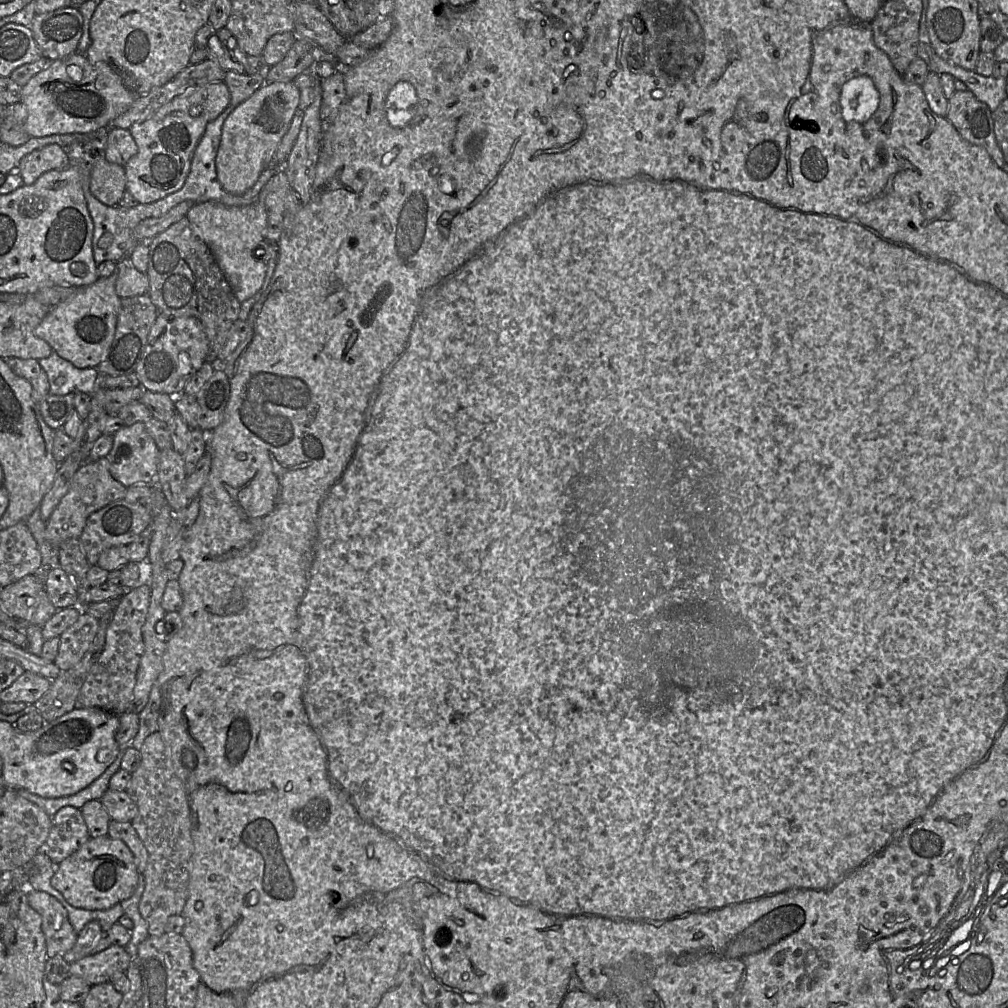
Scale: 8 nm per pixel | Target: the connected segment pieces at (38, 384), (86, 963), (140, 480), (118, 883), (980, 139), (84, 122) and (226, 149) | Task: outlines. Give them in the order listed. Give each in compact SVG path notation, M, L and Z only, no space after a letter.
M16 357L4 359L9 368L18 376L26 379L31 385L32 399L36 404L49 394L49 382L46 372L37 359L20 359Z
M111 944L106 949L70 963L69 975L78 976L90 986L110 982L116 972L125 972L131 956L122 946Z
M143 422L123 426L113 435L113 444L106 459L114 479L126 488L133 485L155 485L157 481L160 450Z
M90 837L76 852L55 865L51 885L76 908L107 910L131 897L138 883L134 855L121 839Z
M969 89L954 91L948 100L946 118L965 140L982 146L997 166L1004 165L1004 156L995 138L992 112Z
M74 53L64 59L50 61L44 70L21 87L21 102L26 106L28 113L25 130L30 137L94 133L100 128L110 128L111 121L128 110L136 97L107 63L91 64L85 55Z
M293 81L264 83L225 119L216 155L216 174L226 192L245 194L272 164L278 146L298 111L299 90Z

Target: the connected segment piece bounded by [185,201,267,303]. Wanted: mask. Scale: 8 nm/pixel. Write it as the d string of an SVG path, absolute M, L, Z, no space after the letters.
M215 201L194 204L185 215L212 252L219 268L240 303L251 298L261 288L267 265L256 257L255 248L265 250L263 231L267 213L260 202L229 207Z

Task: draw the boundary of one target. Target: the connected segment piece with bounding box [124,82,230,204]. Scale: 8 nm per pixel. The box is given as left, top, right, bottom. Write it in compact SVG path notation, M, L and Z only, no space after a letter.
M215 82L175 97L159 108L153 115L141 123L134 123L129 131L137 145L137 153L124 165L126 190L139 204L149 204L178 191L184 184L190 170L191 159L204 133L206 125L221 114L230 104L230 92L224 82Z

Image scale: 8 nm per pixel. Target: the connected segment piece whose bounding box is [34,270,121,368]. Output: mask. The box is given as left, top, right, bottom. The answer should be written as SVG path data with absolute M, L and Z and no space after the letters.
M117 270L109 277L99 278L89 286L77 287L67 299L50 308L40 324L34 329L34 335L46 341L54 352L75 367L95 368L107 357L115 335L117 313L121 300L115 289L116 279Z

